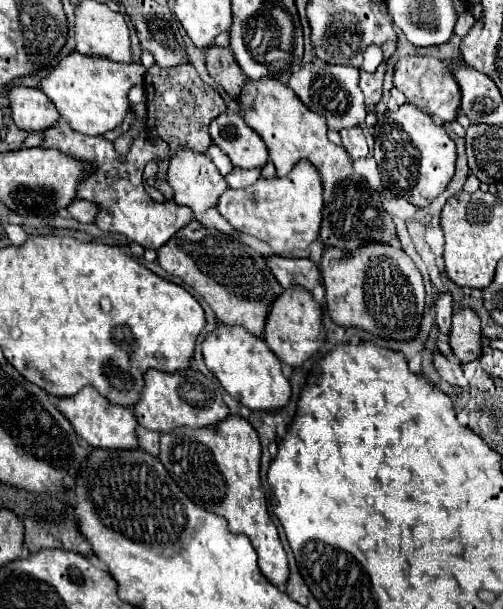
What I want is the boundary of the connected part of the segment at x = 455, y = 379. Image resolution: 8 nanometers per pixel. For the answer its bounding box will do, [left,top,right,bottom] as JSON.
[434,353,468,389]

